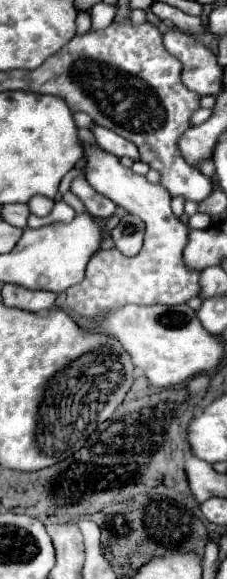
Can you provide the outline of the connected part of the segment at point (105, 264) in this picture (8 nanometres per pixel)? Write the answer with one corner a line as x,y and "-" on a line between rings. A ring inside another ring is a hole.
83,143
87,165
85,177
89,185
111,199
117,207
139,217
145,223
145,243
135,257
125,257
117,249
97,251
89,265
85,279
67,289
67,307
81,317
97,319
103,313
123,305
183,305
199,297
199,271
183,263
183,249
189,243
189,227
183,225
171,211
171,195
161,187
149,183
145,177
123,167
117,157

